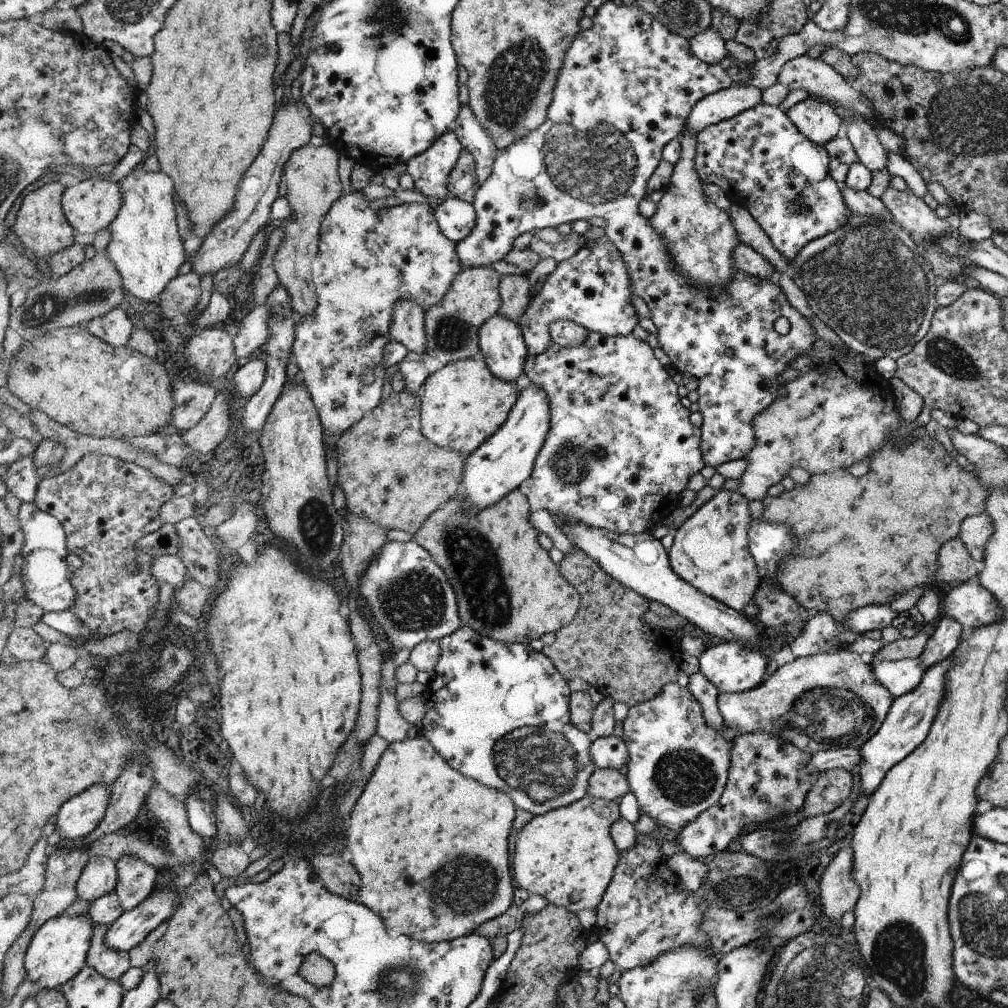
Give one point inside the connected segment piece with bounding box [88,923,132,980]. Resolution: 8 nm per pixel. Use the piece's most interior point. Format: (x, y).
(114, 963)

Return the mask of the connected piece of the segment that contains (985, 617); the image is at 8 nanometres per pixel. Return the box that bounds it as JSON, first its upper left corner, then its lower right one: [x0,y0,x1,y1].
[942,584,1003,629]

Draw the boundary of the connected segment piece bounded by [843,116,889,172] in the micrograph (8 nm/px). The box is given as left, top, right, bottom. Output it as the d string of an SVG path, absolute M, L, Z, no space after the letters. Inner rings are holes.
M862 118L851 119L843 127L843 133L852 143L859 162L869 167L873 172L886 169L888 151L882 147L874 131L874 125Z

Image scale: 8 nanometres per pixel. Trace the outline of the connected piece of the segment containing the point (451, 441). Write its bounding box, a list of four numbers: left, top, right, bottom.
[421,358,520,455]

